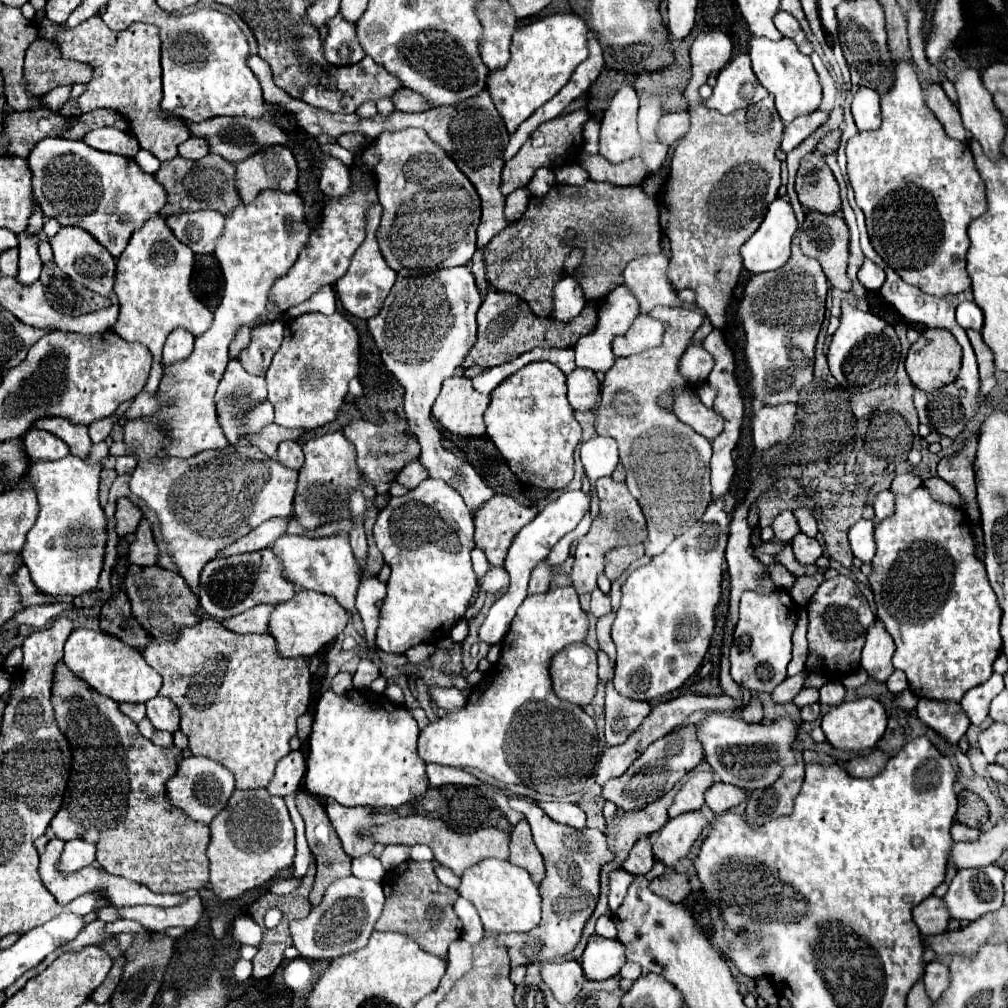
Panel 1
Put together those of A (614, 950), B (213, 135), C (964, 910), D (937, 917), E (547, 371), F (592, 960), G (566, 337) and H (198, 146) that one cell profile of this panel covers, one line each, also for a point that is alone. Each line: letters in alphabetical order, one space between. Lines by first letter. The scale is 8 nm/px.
A F
B
C
D
E
G
H

